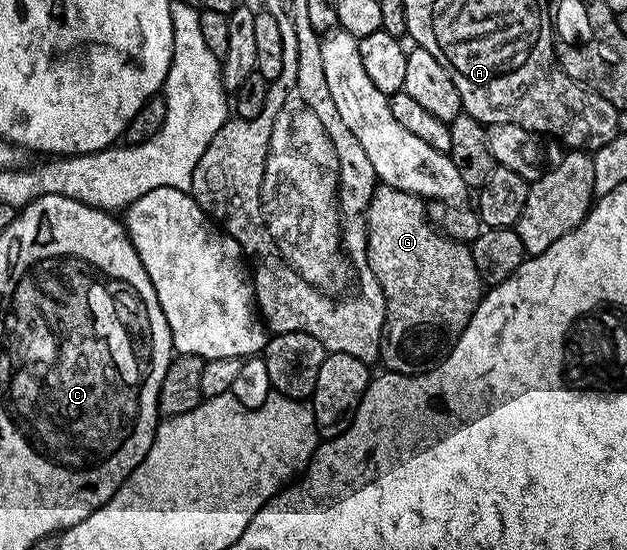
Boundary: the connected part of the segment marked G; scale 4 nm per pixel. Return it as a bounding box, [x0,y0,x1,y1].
[366,183,485,376]

